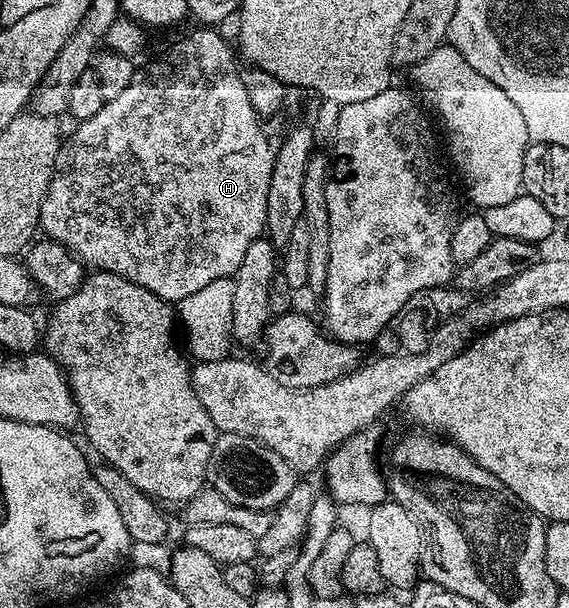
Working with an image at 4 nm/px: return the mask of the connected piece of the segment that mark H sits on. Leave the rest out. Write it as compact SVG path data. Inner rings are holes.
M197 29L201 30L179 39L170 50L163 51L154 62L147 63L142 70L141 67L134 69L131 84L127 84L123 92L106 100L103 108L99 108L99 112L95 112L91 120L83 120L74 125L73 135L70 138L68 135L59 148L53 179L49 182L41 205L39 223L43 234L45 230L46 239L62 242L86 267L94 271L105 270L108 274L118 274L137 286L155 292L155 296L170 304L179 304L187 296L191 296L191 292L207 288L211 280L232 278L237 273L247 248L251 248L251 244L265 234L267 188L271 188L271 168L275 153L274 143L269 143L269 138L261 127L262 119L255 112L255 108L251 108L251 100L247 100L247 88L243 88L241 70L233 63L234 47L229 47L213 31L216 29Z

